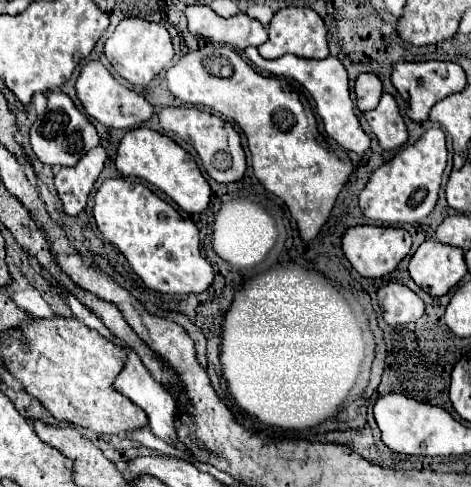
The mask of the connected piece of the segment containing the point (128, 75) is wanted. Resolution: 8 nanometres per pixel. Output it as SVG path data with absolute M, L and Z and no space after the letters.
M124 19L116 31L104 43L104 55L114 65L116 73L132 85L146 87L174 57L172 39L162 23L150 23L144 19Z

